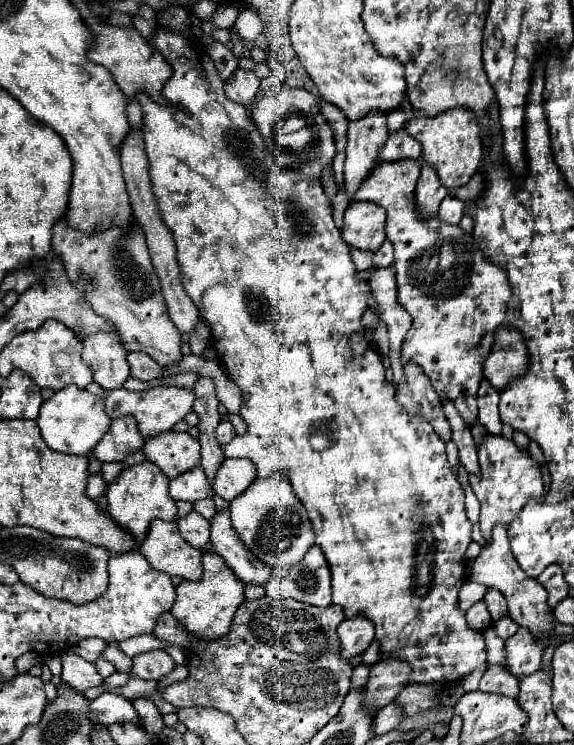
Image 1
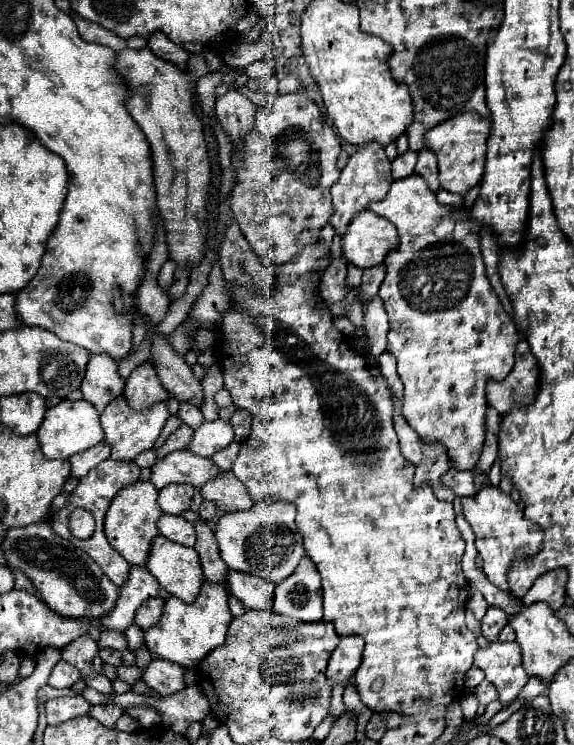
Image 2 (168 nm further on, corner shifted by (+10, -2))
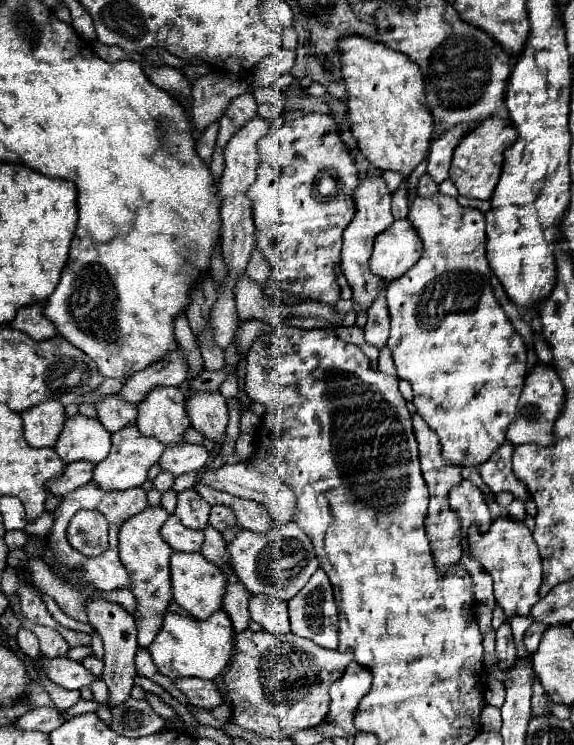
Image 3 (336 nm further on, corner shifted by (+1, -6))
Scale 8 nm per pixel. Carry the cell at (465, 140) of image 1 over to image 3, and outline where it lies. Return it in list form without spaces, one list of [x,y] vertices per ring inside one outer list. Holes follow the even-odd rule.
[[[487,118],[481,122],[471,134],[467,134],[461,144],[455,148],[453,164],[449,170],[449,176],[453,184],[457,186],[461,196],[467,198],[479,198],[479,200],[489,200],[493,196],[493,190],[499,182],[501,168],[503,168],[503,152],[517,140],[517,130],[513,130],[513,122],[509,118]]]

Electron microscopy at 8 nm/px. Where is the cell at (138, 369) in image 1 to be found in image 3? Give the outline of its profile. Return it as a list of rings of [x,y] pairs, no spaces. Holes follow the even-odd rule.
[[[159,386],[137,406],[137,430],[143,436],[155,436],[165,446],[185,442],[185,430],[191,428],[185,412],[185,394],[181,388]]]

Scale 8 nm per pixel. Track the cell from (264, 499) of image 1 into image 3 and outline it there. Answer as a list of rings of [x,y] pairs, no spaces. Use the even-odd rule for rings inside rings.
[[[295,522],[275,524],[267,534],[239,530],[227,548],[231,554],[233,572],[243,582],[243,586],[251,594],[265,594],[277,600],[291,600],[319,568],[311,540]]]

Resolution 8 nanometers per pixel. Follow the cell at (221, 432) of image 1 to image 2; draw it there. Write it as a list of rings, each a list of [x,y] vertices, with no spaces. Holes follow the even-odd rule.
[[[222,420],[204,422],[200,428],[196,428],[188,450],[198,456],[210,458],[218,450],[230,446],[232,440],[234,440],[234,430],[228,422],[222,422]]]

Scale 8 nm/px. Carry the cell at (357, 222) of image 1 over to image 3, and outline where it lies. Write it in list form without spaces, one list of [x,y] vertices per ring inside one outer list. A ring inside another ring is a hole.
[[[395,220],[391,228],[375,238],[375,248],[371,256],[373,274],[383,280],[401,278],[409,268],[417,264],[423,254],[423,242],[417,236],[409,220]]]

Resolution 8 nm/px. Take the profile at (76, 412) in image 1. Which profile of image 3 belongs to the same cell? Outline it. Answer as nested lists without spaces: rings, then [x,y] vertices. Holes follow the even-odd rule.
[[[83,414],[67,418],[65,428],[55,444],[55,452],[65,464],[77,460],[99,464],[109,456],[109,450],[111,434],[105,430],[105,426],[101,426],[99,420]]]

